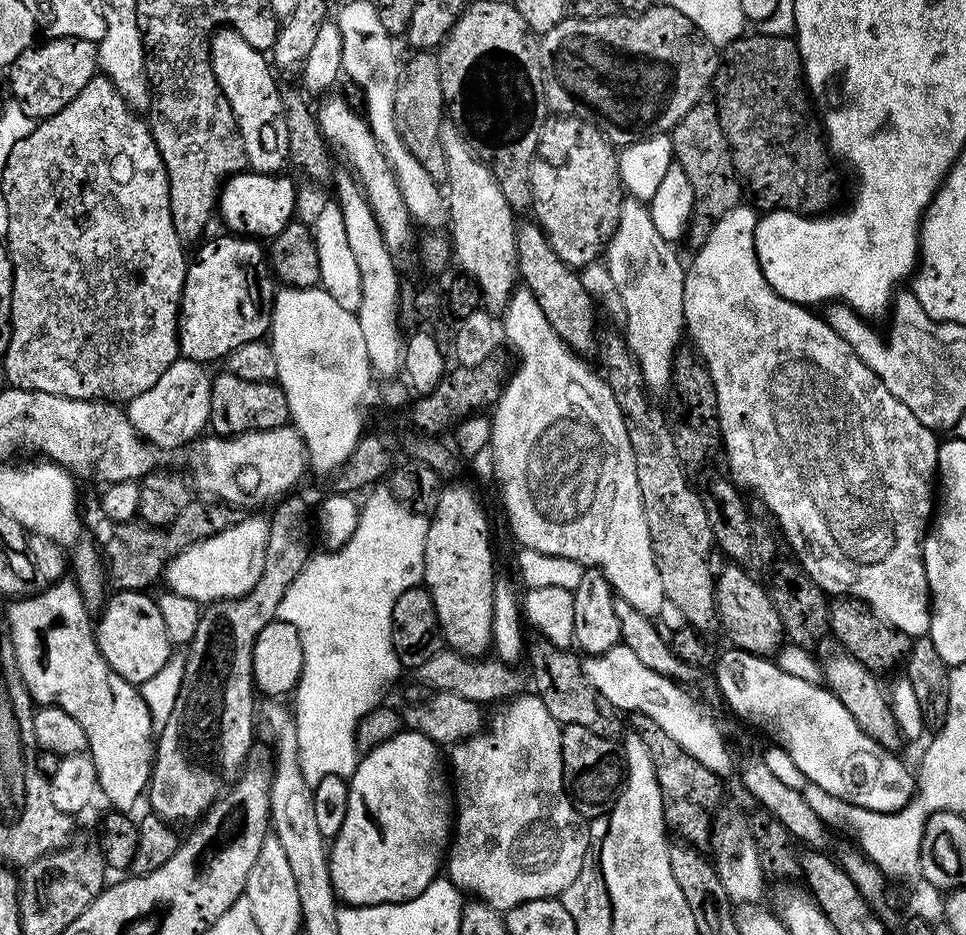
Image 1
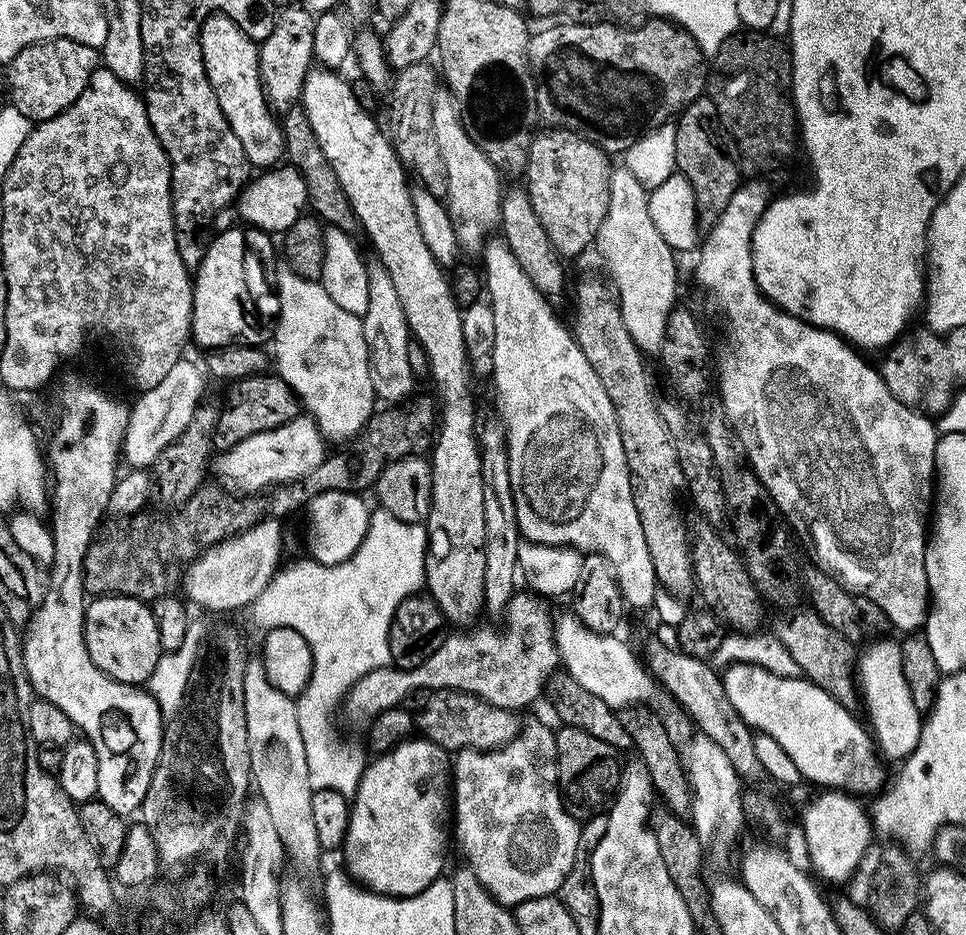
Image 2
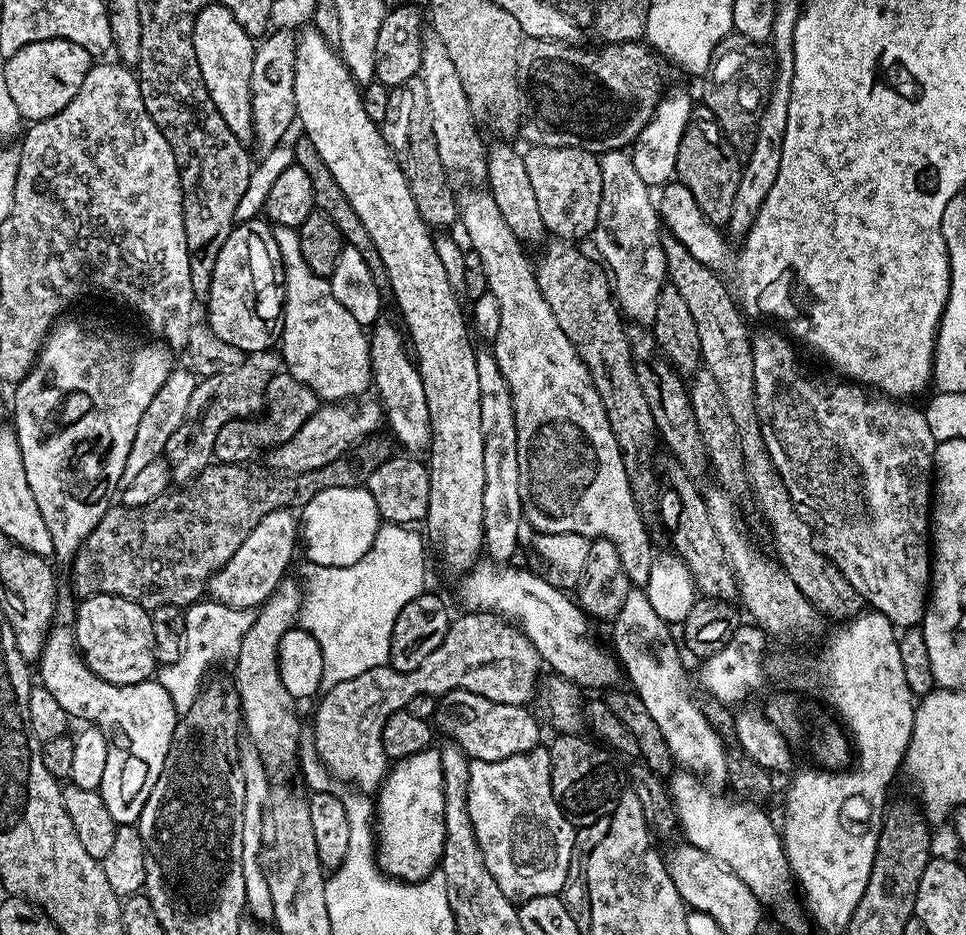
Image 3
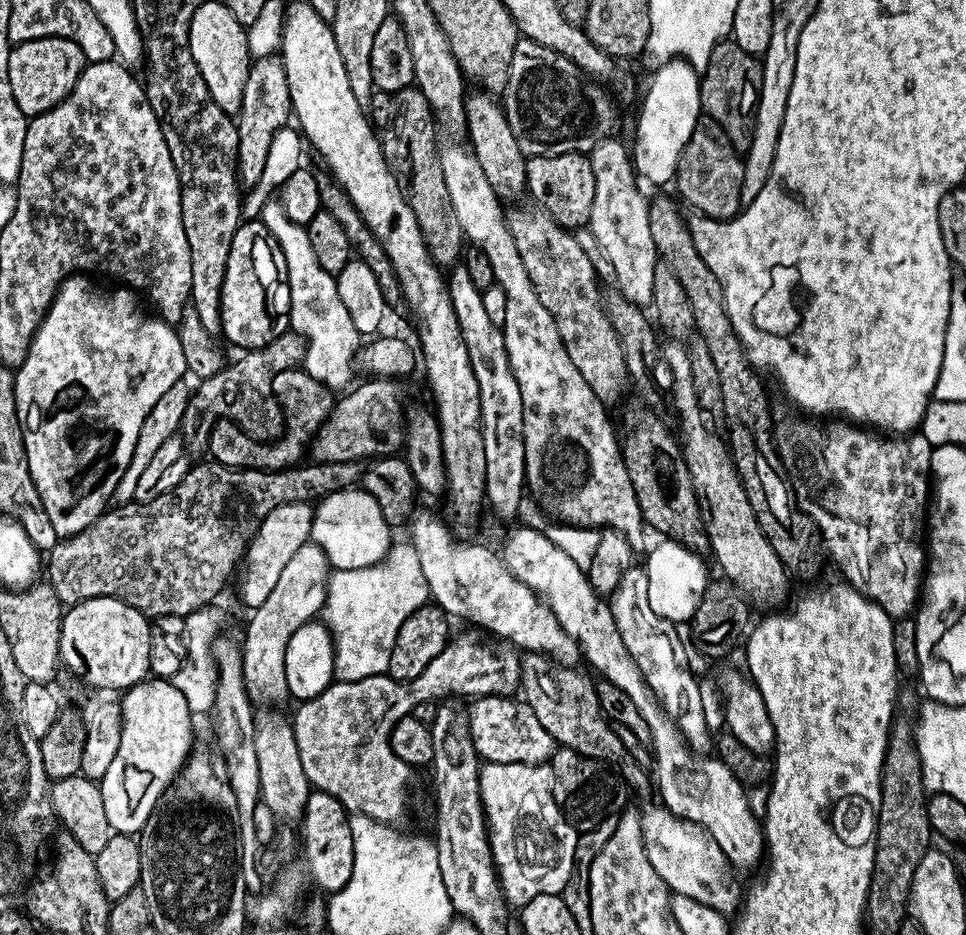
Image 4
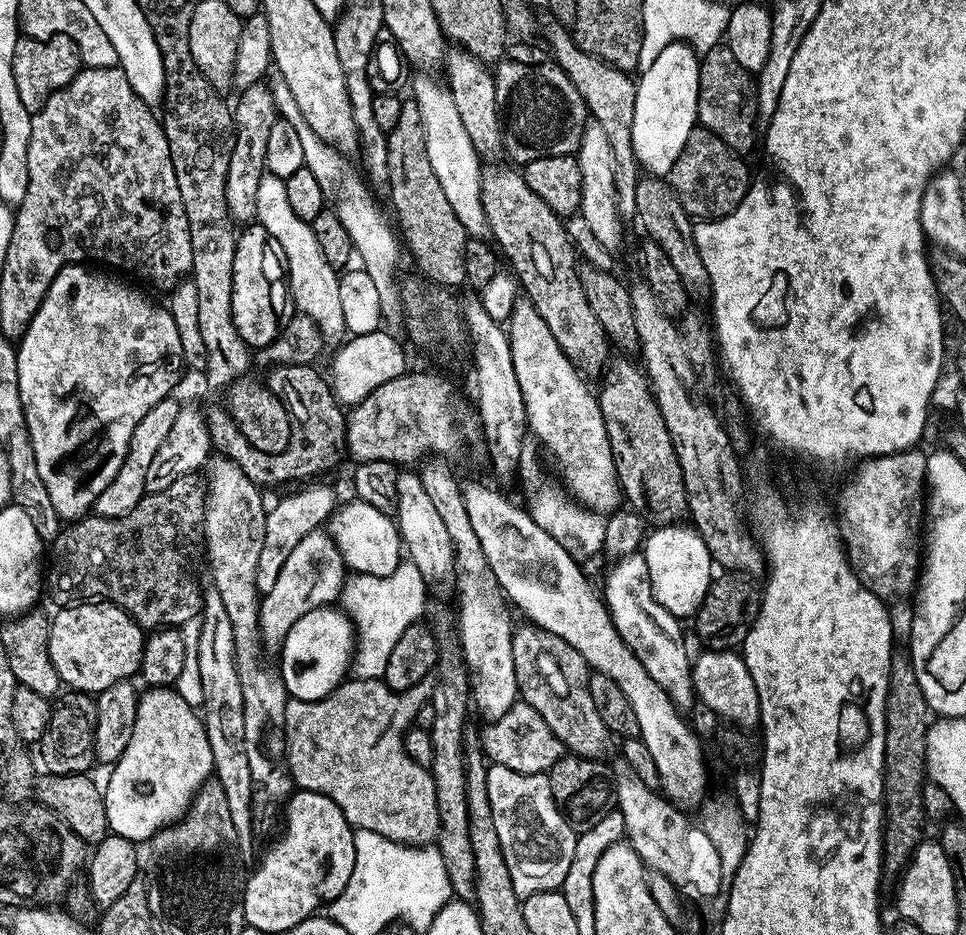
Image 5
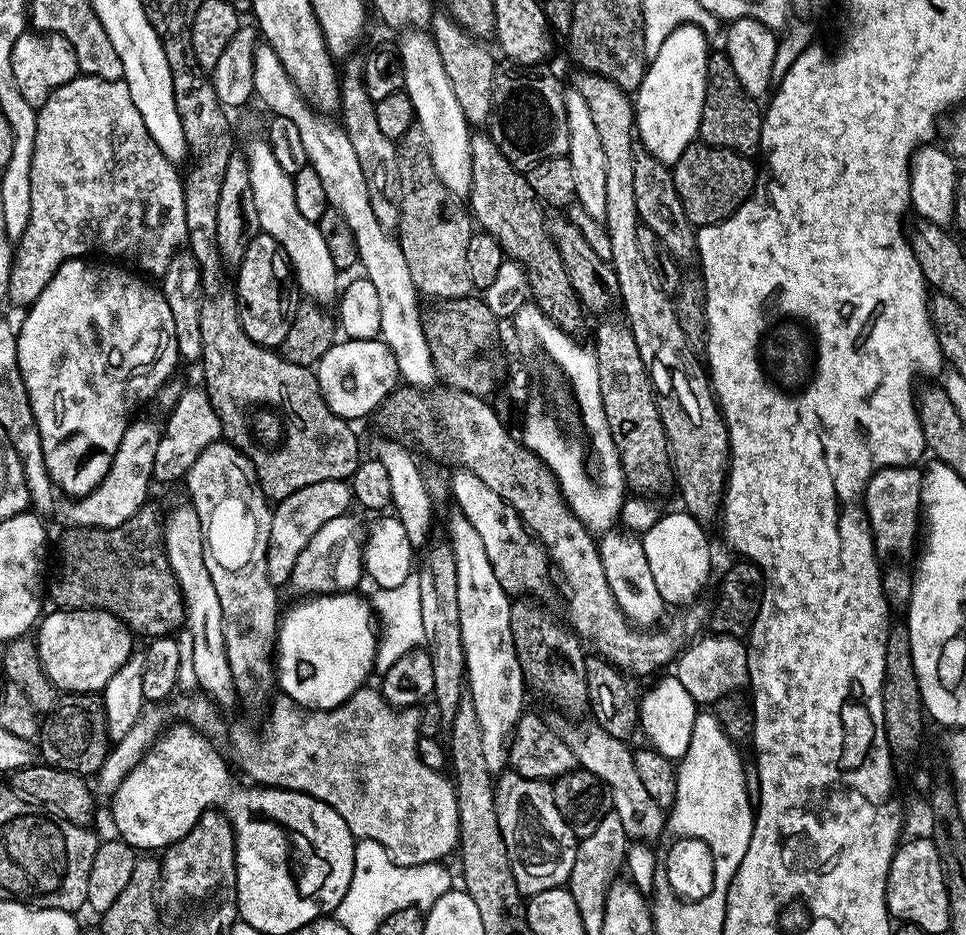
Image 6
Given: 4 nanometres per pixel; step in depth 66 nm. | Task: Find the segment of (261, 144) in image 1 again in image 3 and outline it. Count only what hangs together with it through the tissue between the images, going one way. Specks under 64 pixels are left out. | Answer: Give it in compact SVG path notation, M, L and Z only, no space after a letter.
M210 2L196 15L196 21L192 27L192 41L194 42L194 54L198 58L198 70L202 70L202 82L206 82L206 90L218 110L222 114L222 122L230 126L230 134L238 138L241 144L248 146L253 143L252 134L252 95L250 94L250 70L254 66L254 54L256 44L253 37L248 35L246 29L240 25L238 18L226 6L219 2Z

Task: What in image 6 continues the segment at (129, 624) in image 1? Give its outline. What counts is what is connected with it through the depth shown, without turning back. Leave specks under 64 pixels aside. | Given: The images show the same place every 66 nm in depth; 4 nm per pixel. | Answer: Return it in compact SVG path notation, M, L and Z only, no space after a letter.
M101 608L52 610L39 621L34 632L38 658L49 682L64 694L103 693L106 682L134 655L133 633L114 614Z

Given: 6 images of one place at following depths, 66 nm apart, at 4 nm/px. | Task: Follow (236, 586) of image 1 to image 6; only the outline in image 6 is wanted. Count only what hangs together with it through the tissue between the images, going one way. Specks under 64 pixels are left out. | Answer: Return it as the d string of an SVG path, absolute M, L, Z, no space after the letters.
M327 480L314 482L314 486L306 486L285 500L279 501L272 508L272 525L270 526L270 542L268 543L268 577L277 586L287 585L292 579L294 562L298 562L298 554L306 550L306 542L314 538L315 532L326 522L345 515L348 507L353 507L354 497L348 480Z

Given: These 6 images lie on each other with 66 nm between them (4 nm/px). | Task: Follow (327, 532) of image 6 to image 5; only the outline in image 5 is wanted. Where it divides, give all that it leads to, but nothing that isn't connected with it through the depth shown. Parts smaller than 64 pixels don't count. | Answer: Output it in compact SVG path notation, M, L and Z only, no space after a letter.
M323 527L315 528L294 546L290 558L270 590L263 593L260 602L260 643L269 653L279 653L290 634L294 622L310 610L322 608L339 601L346 579L346 565L335 541Z

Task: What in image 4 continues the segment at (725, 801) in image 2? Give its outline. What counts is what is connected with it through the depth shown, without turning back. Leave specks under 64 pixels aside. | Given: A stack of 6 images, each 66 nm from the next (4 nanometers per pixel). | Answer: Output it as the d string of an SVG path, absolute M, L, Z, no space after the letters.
M630 566L626 568L617 584L616 591L611 595L609 604L611 612L614 614L614 622L618 628L618 634L622 637L626 650L630 652L630 656L634 658L635 664L642 672L643 680L646 681L649 691L655 694L661 704L661 708L675 721L680 735L691 746L693 752L697 754L707 753L712 746L712 731L707 726L702 713L699 679L697 677L694 678L689 671L690 660L688 652L678 634L679 629L677 625L656 614L650 606L649 576L647 571L643 567L636 568L636 566Z

